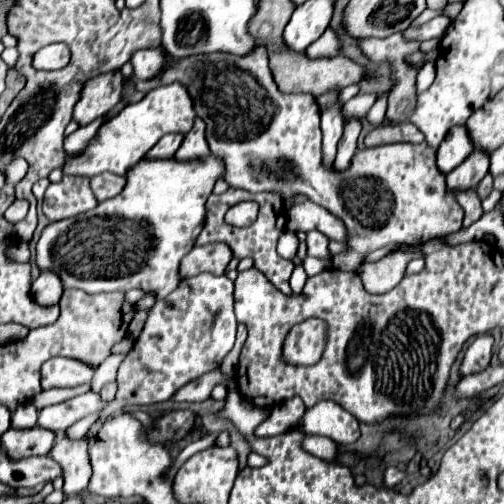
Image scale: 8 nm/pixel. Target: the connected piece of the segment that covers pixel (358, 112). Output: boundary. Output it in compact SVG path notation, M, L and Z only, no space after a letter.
M373 93L356 95L344 103L344 118L361 119L371 109L376 99L377 95Z

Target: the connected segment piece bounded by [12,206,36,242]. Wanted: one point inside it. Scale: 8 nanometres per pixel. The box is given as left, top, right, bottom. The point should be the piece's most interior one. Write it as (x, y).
(26, 228)

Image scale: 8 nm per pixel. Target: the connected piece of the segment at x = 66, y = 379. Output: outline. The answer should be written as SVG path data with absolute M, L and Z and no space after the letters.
M50 358L46 364L42 364L42 388L70 388L84 382L90 382L94 374L94 368L86 368L78 360L66 360L66 358Z

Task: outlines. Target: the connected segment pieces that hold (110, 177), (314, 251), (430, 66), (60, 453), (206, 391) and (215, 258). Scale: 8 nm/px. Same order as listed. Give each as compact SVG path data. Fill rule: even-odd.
M98 174L90 180L92 184L92 190L96 194L96 198L102 202L102 200L108 200L108 198L114 198L118 196L122 190L124 190L124 184L126 184L126 178L124 176L118 176L118 174Z
M308 232L306 234L306 246L308 246L308 256L316 258L330 258L328 252L328 240L320 232Z
M426 63L419 71L416 79L417 94L425 92L433 84L436 77L435 63Z
M58 434L56 444L54 444L50 454L62 468L62 478L64 478L62 492L64 492L64 496L68 498L72 494L86 490L88 480L92 476L86 440L82 440L82 438L68 440L62 434Z
M218 370L208 372L206 376L200 376L198 380L192 380L190 384L182 386L182 388L172 396L172 400L176 400L176 402L204 402L206 398L210 398L210 392L212 392L212 388L214 388L218 382L224 382L224 384L228 386L230 378L228 378L228 376L222 376Z
M224 242L194 246L192 252L188 252L182 258L180 274L182 274L182 278L202 274L202 272L210 272L210 274L218 276L218 274L224 274L230 260L232 260L232 250Z

